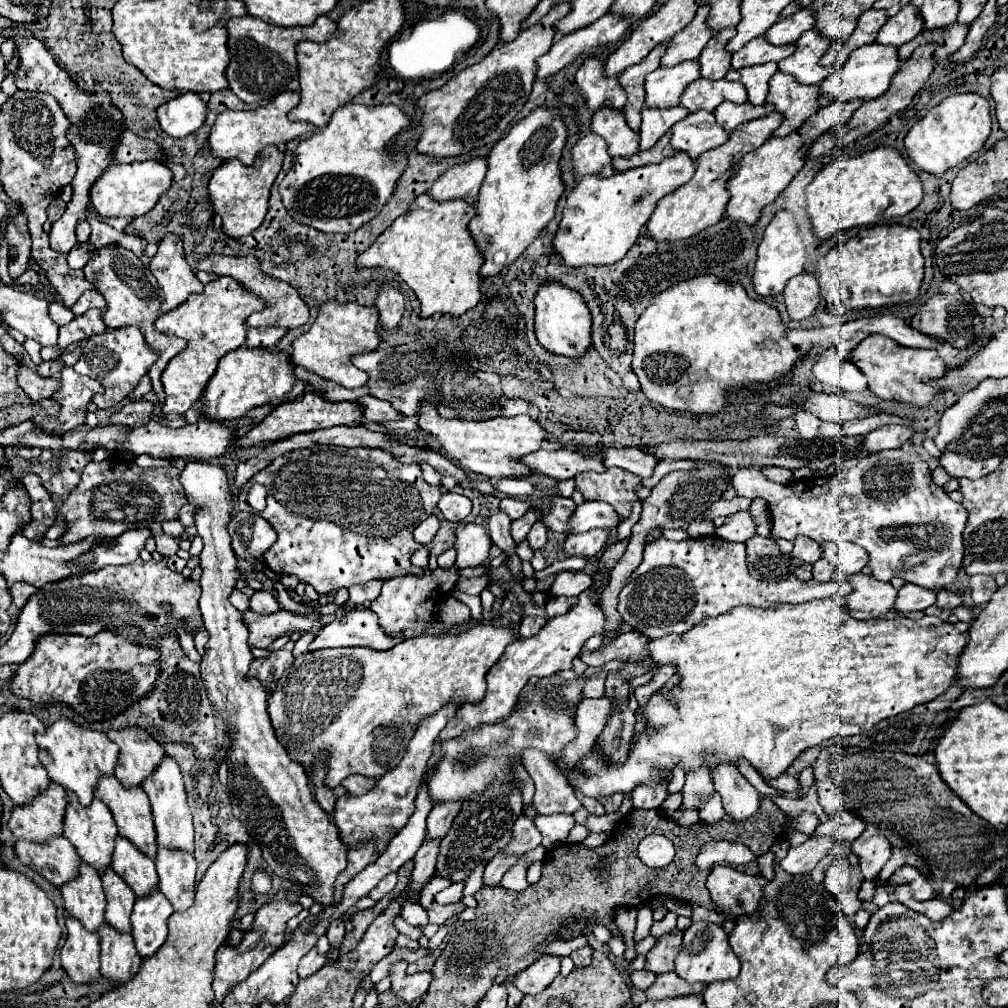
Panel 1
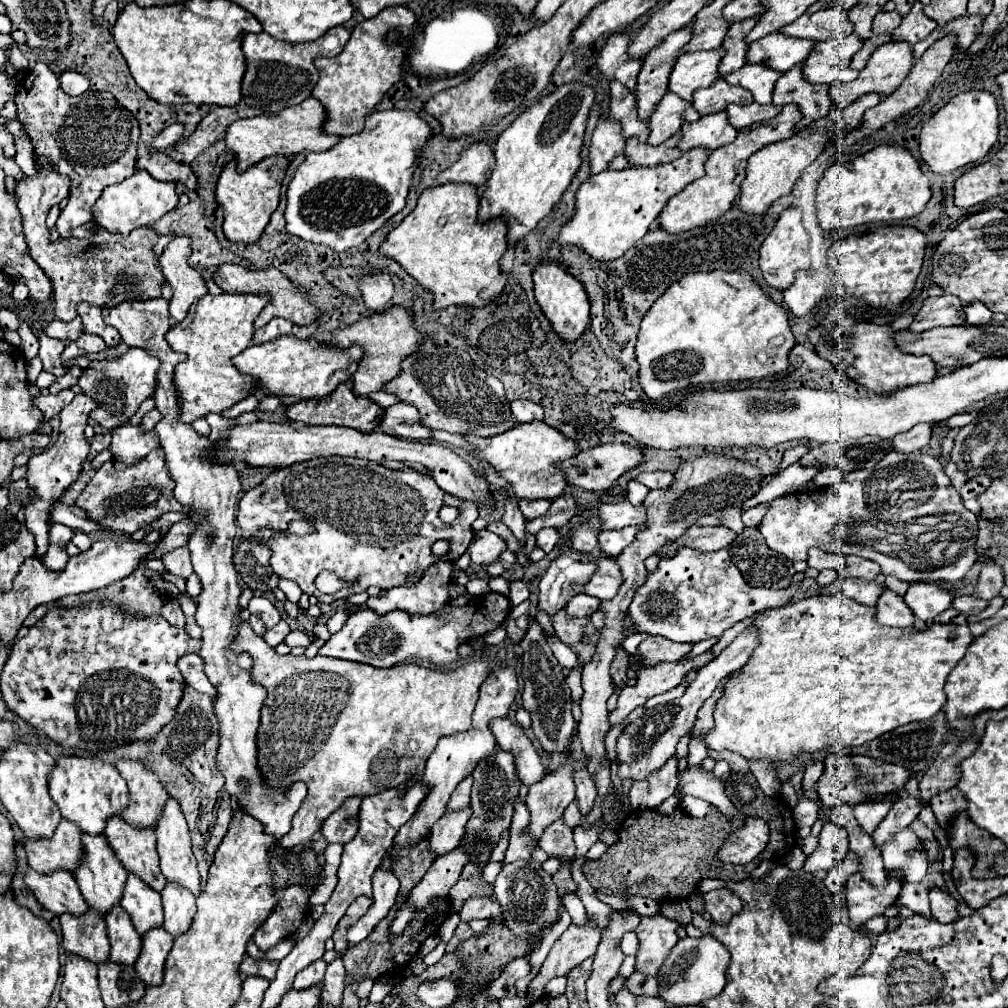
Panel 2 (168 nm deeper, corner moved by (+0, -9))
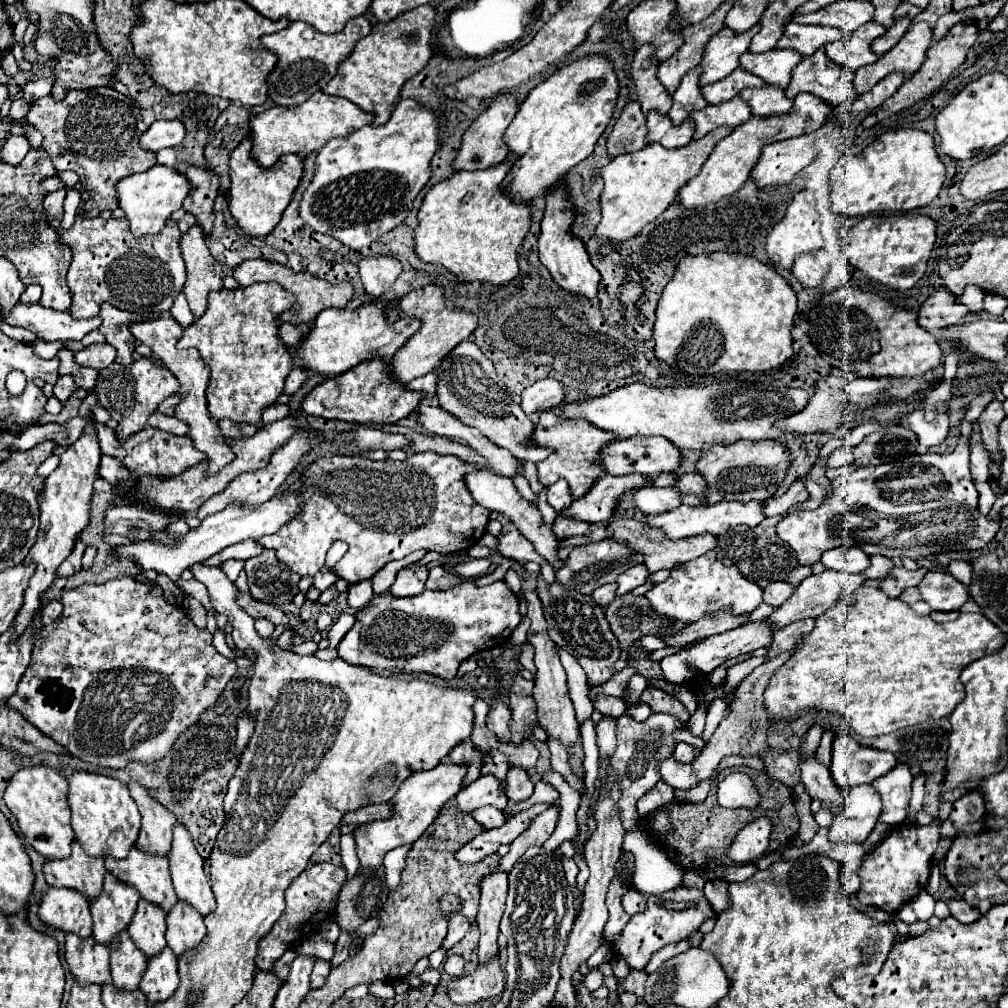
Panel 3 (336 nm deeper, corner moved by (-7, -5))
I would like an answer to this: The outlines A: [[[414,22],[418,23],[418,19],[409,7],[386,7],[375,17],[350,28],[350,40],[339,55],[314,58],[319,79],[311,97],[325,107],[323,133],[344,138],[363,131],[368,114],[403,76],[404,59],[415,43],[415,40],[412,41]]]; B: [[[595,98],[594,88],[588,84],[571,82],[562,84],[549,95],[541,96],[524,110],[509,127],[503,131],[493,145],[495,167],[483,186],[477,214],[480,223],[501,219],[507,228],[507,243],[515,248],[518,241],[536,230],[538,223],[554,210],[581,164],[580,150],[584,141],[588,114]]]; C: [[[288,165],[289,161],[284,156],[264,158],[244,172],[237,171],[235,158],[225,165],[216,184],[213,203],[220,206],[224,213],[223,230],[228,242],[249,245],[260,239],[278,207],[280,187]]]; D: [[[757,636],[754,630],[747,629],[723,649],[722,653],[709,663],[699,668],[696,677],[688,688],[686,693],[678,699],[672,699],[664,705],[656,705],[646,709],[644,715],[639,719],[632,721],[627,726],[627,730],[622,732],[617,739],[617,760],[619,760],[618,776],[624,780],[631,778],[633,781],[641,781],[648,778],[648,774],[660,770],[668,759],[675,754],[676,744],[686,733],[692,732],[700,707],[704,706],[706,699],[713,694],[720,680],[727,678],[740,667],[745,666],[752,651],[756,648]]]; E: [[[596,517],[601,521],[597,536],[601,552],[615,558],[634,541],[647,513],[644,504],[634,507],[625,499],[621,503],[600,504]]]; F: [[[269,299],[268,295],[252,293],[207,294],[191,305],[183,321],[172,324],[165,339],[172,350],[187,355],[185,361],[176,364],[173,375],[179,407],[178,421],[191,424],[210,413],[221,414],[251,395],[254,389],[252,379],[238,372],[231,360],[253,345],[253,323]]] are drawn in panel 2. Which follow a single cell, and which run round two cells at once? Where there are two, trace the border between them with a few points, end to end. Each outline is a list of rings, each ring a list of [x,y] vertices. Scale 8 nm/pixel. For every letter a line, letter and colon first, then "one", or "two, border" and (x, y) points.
A: one
B: one
C: one
D: one
E: two, border (641, 525), (628, 525), (619, 529), (601, 530)
F: one

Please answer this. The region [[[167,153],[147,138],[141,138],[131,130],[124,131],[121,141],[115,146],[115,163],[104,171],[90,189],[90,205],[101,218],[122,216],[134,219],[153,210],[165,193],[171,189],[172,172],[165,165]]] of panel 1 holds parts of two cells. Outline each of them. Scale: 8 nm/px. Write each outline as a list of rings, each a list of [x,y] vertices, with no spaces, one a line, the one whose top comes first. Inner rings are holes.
[[[127,129],[113,151],[113,156],[117,163],[127,164],[144,162],[144,160],[165,163],[167,160],[166,155],[167,153],[165,153],[164,149],[154,140],[141,138]]]
[[[144,162],[113,163],[90,189],[90,205],[101,218],[122,216],[134,219],[153,210],[165,193],[171,189],[172,172],[165,163]]]

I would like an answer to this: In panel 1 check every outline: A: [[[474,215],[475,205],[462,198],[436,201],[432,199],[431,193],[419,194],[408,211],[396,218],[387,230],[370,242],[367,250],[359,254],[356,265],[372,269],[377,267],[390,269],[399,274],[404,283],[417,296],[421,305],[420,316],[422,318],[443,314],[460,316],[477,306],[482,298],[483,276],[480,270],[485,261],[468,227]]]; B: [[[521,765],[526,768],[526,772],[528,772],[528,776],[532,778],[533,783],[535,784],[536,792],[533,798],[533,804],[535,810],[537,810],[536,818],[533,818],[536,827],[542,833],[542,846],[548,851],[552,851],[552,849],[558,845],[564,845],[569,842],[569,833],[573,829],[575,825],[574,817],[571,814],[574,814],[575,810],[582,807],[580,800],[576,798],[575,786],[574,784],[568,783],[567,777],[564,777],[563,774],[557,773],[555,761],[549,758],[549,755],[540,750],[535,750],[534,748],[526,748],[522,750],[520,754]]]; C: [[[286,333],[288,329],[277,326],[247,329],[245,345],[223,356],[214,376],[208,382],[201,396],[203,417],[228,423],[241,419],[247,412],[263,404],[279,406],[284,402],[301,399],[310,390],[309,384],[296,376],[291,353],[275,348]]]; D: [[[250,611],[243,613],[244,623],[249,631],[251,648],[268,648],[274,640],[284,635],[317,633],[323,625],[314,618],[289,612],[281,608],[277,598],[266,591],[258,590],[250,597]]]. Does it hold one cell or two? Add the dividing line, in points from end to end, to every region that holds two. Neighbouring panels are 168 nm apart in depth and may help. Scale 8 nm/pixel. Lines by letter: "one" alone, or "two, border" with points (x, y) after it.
A: one
B: two, border (538, 815), (559, 812), (570, 815)
C: two, border (244, 345), (256, 348), (274, 347)
D: two, border (281, 608), (271, 614), (260, 614), (250, 611)

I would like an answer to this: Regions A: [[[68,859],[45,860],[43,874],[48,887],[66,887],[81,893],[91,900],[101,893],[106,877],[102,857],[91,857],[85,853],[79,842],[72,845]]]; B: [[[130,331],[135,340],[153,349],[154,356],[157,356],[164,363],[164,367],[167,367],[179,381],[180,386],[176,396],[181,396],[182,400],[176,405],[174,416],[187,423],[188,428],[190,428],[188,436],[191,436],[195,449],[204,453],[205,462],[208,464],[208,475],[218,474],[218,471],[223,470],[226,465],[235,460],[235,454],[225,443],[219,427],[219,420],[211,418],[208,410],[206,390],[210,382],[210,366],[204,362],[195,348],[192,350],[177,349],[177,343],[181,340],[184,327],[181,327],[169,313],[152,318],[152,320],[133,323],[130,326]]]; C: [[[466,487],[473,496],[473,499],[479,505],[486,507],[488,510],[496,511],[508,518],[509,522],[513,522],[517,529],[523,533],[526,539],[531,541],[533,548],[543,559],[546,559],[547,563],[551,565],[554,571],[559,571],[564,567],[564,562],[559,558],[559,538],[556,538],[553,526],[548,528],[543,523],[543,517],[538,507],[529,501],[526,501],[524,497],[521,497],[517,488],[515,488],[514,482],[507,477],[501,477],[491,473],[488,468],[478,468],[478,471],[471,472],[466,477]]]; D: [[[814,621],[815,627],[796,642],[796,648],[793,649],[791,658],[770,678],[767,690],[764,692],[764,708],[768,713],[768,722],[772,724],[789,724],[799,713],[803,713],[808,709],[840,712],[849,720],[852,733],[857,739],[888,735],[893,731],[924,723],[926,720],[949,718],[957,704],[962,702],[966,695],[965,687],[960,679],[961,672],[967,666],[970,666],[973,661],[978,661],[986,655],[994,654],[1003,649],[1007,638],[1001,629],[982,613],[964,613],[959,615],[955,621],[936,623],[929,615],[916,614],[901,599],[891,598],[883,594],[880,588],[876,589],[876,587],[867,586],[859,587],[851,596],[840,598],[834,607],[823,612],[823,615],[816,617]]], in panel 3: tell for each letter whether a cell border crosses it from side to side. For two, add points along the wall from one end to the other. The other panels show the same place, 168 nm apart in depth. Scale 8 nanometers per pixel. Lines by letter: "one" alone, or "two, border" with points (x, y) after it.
A: one
B: one
C: one
D: one

